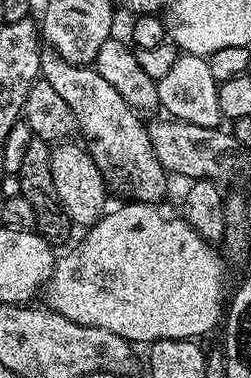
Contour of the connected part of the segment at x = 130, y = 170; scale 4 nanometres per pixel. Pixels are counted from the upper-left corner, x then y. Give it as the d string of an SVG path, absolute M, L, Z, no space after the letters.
M45 47L40 54L39 79L50 82L50 86L64 99L66 106L70 106L76 119L77 129L82 136L84 132L83 143L92 153L94 162L100 167L100 173L104 175L104 179L113 193L121 192L129 201L146 204L155 204L167 197L169 173L164 171L164 167L160 165L150 146L148 128L141 113L129 106L126 98L122 98L122 94L118 94L118 90L114 90L114 86L110 86L110 82L106 82L106 78L102 78L102 74L98 74L95 67L87 64L71 64L66 62L66 58L62 58L53 48Z

